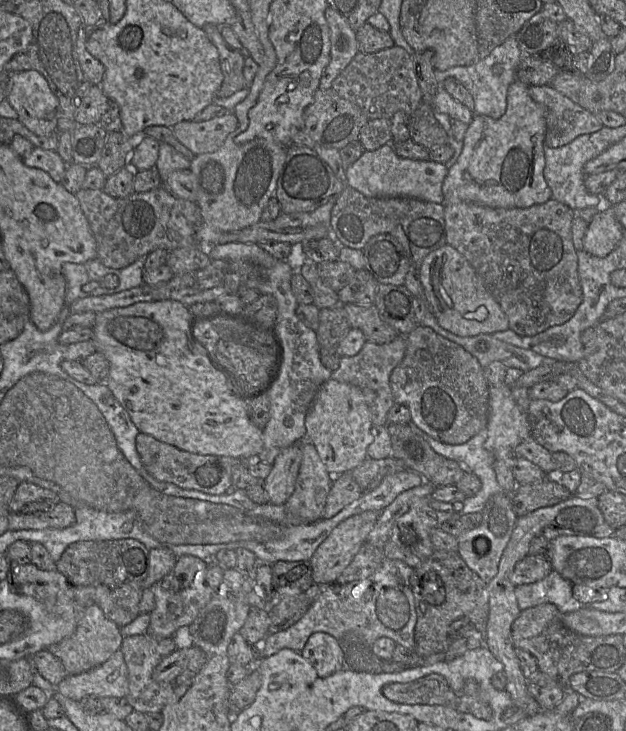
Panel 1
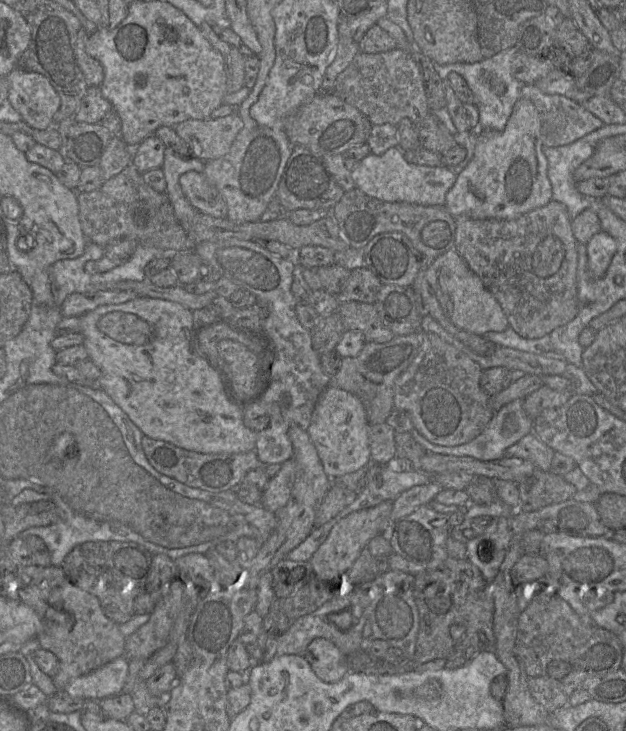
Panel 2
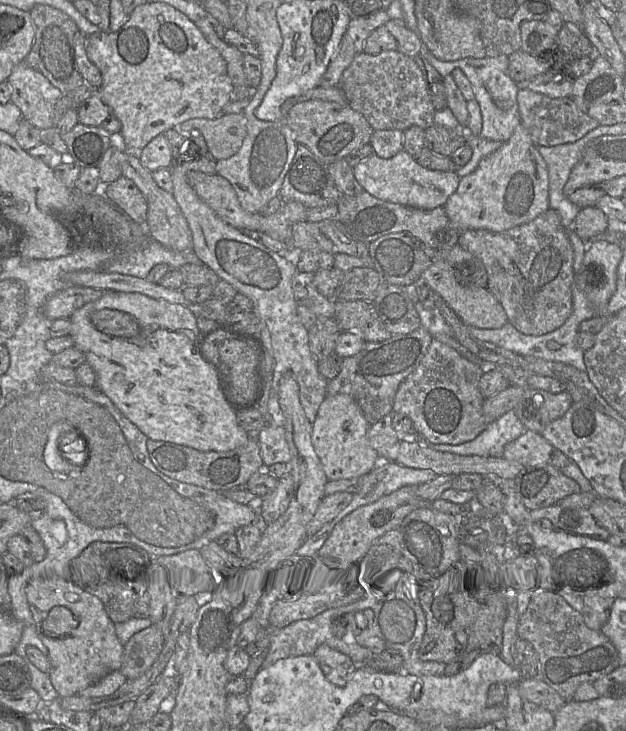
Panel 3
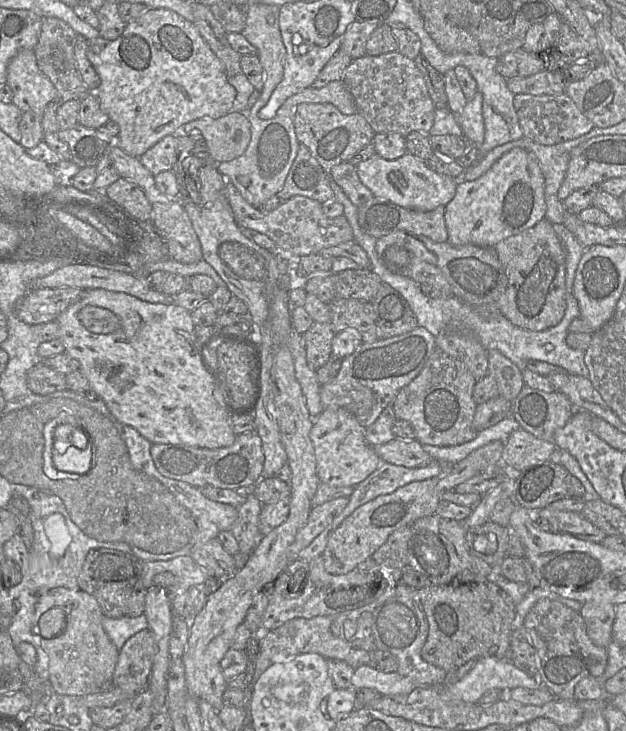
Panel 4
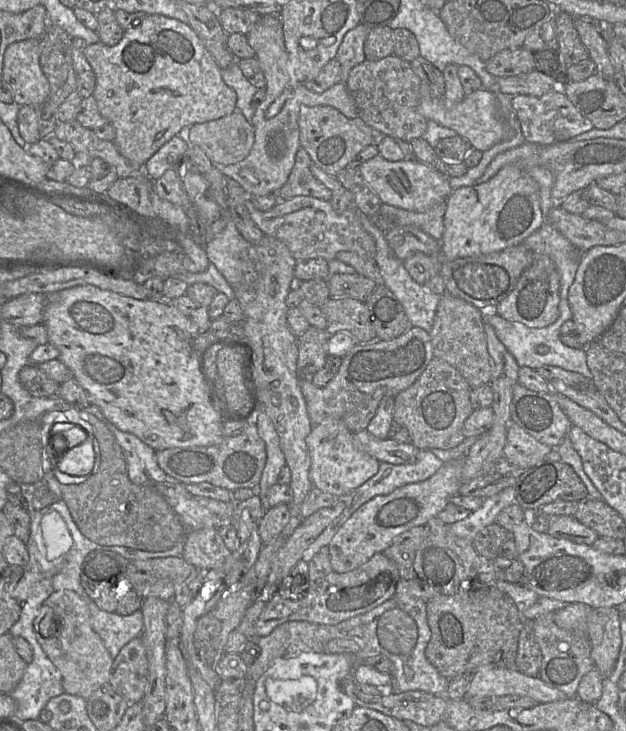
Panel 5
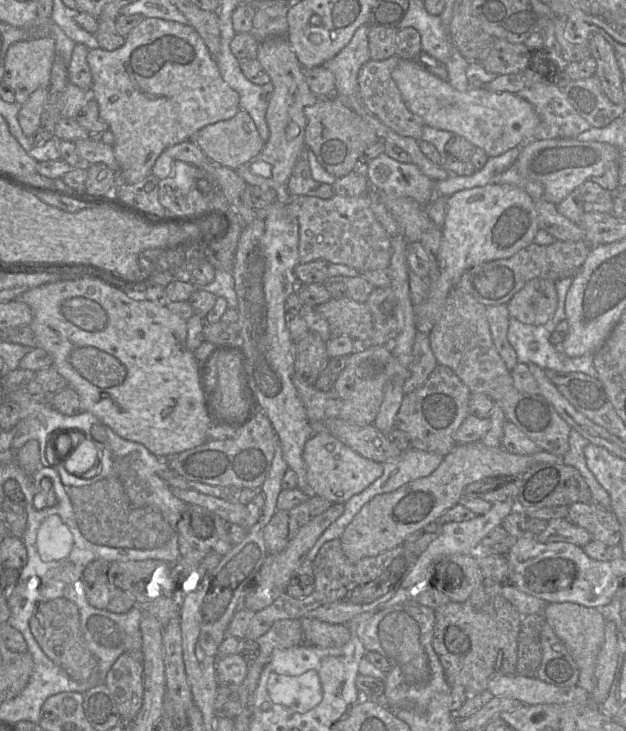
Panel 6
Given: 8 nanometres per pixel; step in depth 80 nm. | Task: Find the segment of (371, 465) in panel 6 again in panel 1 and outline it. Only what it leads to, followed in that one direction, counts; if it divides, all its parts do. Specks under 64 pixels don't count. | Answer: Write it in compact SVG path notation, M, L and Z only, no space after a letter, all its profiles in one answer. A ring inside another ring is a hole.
M332 378L320 386L305 417L306 440L314 445L329 474L351 472L367 459L371 428L370 411L362 391Z

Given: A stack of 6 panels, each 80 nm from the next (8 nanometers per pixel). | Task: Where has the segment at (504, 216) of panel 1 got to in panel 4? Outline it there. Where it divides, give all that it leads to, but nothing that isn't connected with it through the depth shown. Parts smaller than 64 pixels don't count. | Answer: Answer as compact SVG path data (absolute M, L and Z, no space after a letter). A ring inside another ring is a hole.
M543 218L531 228L500 241L493 248L508 279L505 292L496 302L501 314L512 324L531 331L543 331L560 323L567 307L565 298L566 252L552 223Z

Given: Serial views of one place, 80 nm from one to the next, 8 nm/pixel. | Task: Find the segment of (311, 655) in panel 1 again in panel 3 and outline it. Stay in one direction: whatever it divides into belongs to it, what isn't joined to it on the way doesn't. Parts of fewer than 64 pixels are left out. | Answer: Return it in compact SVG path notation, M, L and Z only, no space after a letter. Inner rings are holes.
M319 645L313 653L326 679L337 686L344 686L357 665L346 654L326 645Z

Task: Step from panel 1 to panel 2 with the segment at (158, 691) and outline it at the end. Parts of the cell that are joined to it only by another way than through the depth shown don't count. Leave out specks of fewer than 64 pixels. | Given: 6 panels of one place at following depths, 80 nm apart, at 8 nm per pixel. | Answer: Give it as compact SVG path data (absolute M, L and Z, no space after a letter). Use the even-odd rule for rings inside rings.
M132 659L128 661L129 672L121 693L130 693L135 704L136 711L145 713L156 706L162 706L165 697L156 697L150 694L146 681L138 678L138 672L144 666L145 659Z

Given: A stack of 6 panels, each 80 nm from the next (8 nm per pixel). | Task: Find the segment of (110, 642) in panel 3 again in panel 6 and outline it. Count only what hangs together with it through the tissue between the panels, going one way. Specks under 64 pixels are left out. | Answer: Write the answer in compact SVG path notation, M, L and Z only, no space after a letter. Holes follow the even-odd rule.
M63 597L43 602L38 606L29 624L43 652L73 680L86 682L93 673L97 673L98 660L87 647L80 626L79 610L75 603Z

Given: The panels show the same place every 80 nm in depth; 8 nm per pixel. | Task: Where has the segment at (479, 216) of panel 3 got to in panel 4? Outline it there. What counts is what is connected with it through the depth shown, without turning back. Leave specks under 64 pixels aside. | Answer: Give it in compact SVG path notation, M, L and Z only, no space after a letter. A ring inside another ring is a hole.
M519 147L498 159L478 179L458 181L454 198L445 206L447 242L494 247L545 218L545 179L536 156Z

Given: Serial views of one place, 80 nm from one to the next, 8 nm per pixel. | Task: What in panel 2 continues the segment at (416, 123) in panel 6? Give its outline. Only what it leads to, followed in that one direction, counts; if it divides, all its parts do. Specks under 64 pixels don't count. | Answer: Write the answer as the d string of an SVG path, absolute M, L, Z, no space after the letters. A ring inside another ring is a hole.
M399 47L375 54L359 52L349 66L337 76L334 93L362 112L372 125L390 123L397 126L404 118L408 118L412 122L418 122L431 112L420 70L411 53Z

